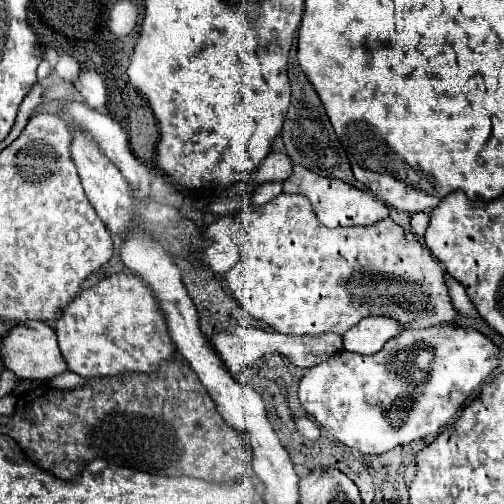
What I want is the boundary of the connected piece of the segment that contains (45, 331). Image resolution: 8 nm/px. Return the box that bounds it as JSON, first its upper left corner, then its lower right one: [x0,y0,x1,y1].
[2,321,68,381]

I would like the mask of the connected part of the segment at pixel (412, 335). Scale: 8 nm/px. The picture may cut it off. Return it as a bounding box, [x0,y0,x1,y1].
[298,323,500,455]

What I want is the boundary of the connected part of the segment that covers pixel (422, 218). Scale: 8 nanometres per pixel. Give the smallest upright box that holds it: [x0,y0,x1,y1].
[410,211,430,237]

